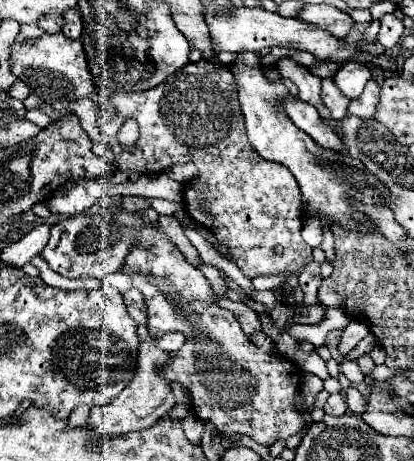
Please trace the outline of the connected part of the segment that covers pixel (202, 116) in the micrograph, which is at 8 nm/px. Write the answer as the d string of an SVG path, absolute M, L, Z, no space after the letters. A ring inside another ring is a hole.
M197 61L197 63L187 63L187 67L179 69L175 75L169 75L161 85L153 87L153 89L147 89L147 91L139 91L139 93L113 93L109 97L111 105L101 105L101 103L95 103L97 105L97 113L99 113L99 107L113 107L117 109L117 117L115 119L101 119L97 117L97 125L101 129L101 133L107 137L107 143L111 145L113 153L115 153L115 165L119 169L129 169L129 171L137 171L137 173L163 173L169 169L169 165L175 165L175 163L195 163L197 165L197 177L193 177L189 183L185 183L183 187L183 201L185 201L185 209L189 213L189 217L195 221L195 223L201 223L205 225L219 241L227 243L227 247L231 247L231 253L233 253L233 261L237 263L237 267L243 271L245 277L249 279L255 279L257 275L277 275L277 273L297 273L301 267L305 267L307 263L313 261L313 255L311 255L311 247L301 239L301 227L305 223L305 211L303 211L303 201L301 201L301 195L299 195L299 185L295 183L291 171L287 171L287 167L279 165L279 163L271 163L271 161L265 161L261 155L255 155L255 149L251 147L251 143L247 143L247 137L245 137L245 121L243 121L243 113L239 109L239 101L237 101L237 85L235 85L235 77L225 71L221 65L217 63L211 63L211 61ZM129 117L135 117L137 123L139 123L139 139L135 143L135 151L123 151L123 147L117 143L117 133L119 133L119 127L125 123L125 119ZM275 245L281 245L281 253L275 253Z

